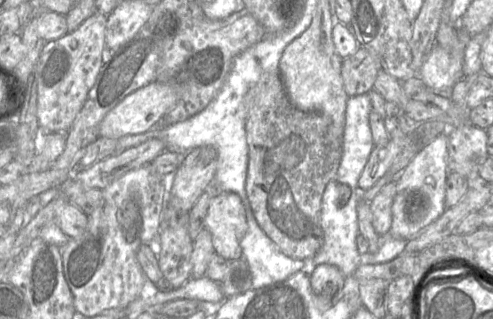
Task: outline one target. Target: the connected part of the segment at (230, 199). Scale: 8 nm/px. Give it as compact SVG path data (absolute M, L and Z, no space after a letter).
M237 194L212 195L205 225L217 254L229 261L242 257L241 239L247 230L247 222L244 204Z

